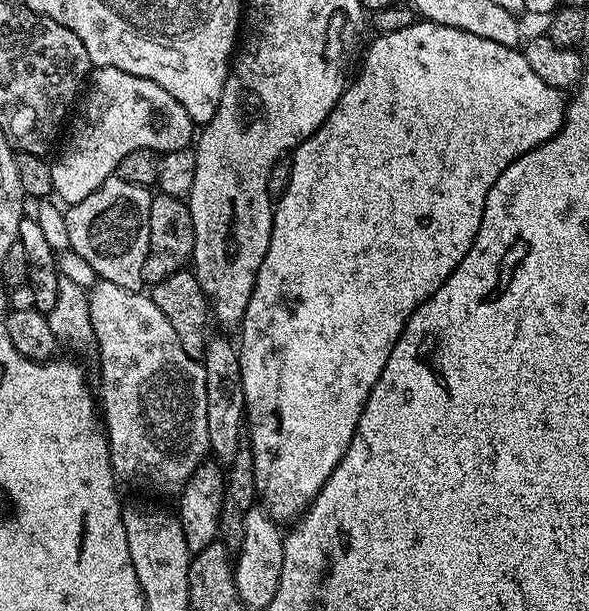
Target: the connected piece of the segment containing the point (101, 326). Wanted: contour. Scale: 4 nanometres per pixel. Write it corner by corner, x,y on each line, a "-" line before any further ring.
96,279
88,300
89,318
93,322
99,352
99,376
103,379
103,389
97,392
97,396
101,401
102,423
103,420
107,423
105,439
111,448
111,466
115,475
122,483
124,480
147,492
178,494
210,449
203,365
196,357
185,354
173,326
169,326
169,318
157,310
150,295
113,286
113,282
108,280

